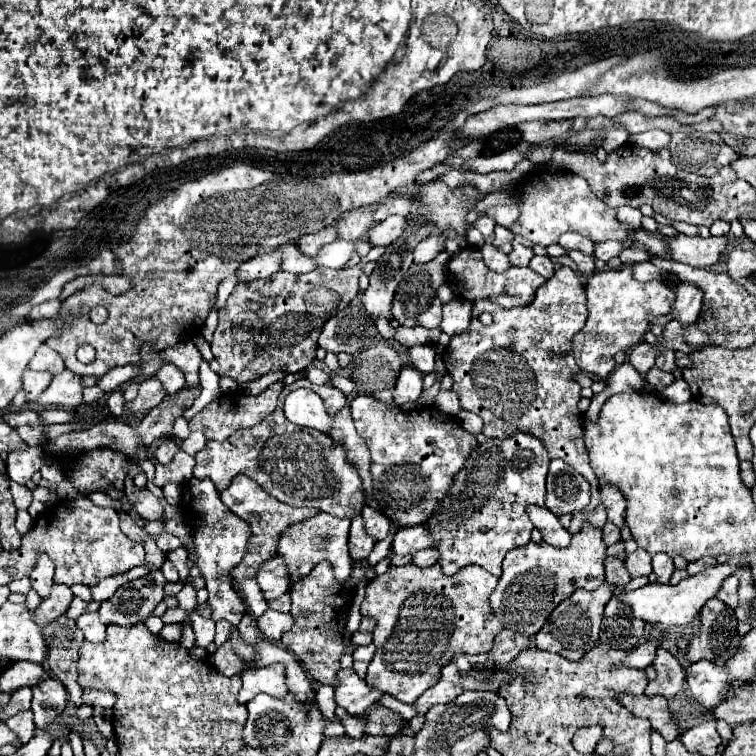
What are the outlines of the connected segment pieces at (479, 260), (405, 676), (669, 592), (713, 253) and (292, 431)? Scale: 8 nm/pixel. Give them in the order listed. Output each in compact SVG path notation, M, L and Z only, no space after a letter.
M463 248L461 252L457 252L449 264L447 264L447 270L449 270L449 282L455 284L457 288L457 296L461 298L467 298L469 302L475 302L475 300L481 300L481 298L487 298L503 308L519 308L519 306L527 306L533 302L533 296L537 292L537 288L541 284L545 284L545 278L539 276L537 272L533 272L531 268L517 268L517 266L511 266L509 270L505 272L493 272L485 266L483 262L482 254L477 248Z
M415 564L389 566L385 574L367 584L367 594L361 602L361 614L377 620L377 626L373 630L373 644L377 646L377 652L367 668L365 682L405 704L413 704L427 688L437 684L437 680L441 678L441 668L449 664L455 654L489 652L493 648L495 636L503 630L499 618L493 610L489 610L487 602L489 592L493 592L493 588L497 586L497 580L497 576L489 574L477 564L463 566L461 572L453 576L445 576L439 564L429 568L419 568Z
M737 556L737 558L731 558L731 564L719 564L715 568L707 568L705 572L701 572L697 576L689 576L689 578L681 580L681 584L677 584L677 586L669 586L669 584L647 584L647 586L639 588L639 590L633 590L633 592L625 592L621 588L615 588L613 594L623 604L631 606L635 618L641 618L641 620L653 622L653 624L663 624L663 626L687 626L699 614L701 606L709 598L715 596L717 588L721 586L721 580L725 580L727 576L731 576L743 564L747 564L745 556Z
M677 234L665 240L667 240L669 254L675 262L683 262L695 268L705 268L715 264L727 250L727 236L701 238L701 236Z
M297 380L295 384L283 388L275 412L263 418L259 424L237 430L223 442L207 440L205 448L195 454L193 476L201 480L211 478L217 490L223 492L237 474L245 474L251 480L257 480L257 484L279 502L297 508L315 508L319 512L325 510L339 518L353 518L365 504L361 476L357 468L347 460L347 450L339 442L331 440L325 432L295 426L285 418L283 400L295 388L309 388L319 394L321 400L325 400L325 410L331 416L337 414L341 406L347 406L347 396L341 390L317 386L309 380Z

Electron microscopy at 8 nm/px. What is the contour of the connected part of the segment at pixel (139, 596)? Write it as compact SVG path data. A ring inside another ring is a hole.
M161 570L151 572L133 582L127 582L113 594L113 598L101 602L99 608L101 622L129 626L145 620L163 600L165 596L163 586L165 586L165 576Z

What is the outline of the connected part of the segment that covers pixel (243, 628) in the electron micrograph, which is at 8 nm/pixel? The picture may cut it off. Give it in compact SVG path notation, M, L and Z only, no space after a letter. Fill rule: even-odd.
M247 614L241 618L237 630L239 630L239 634L243 636L243 640L245 640L247 644L257 644L257 640L259 640L259 630L253 626L253 622L251 622L251 618L249 618Z

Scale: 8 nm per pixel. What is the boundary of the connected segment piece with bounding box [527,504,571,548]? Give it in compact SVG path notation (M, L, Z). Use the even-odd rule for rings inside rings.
M531 504L527 508L527 514L531 518L531 522L535 524L535 528L541 532L543 540L555 548L563 548L565 544L569 544L571 540L571 534L561 526L559 518L553 516L553 512L549 512L547 508L541 508L541 506L535 506Z

